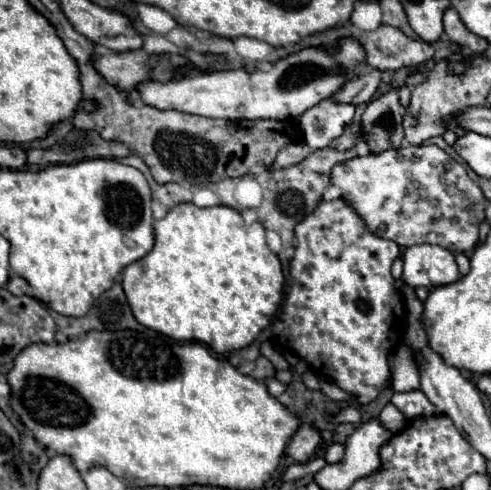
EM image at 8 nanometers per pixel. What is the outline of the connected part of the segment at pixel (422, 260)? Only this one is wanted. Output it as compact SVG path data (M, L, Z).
M435 244L411 246L403 252L403 282L417 286L445 286L459 280L455 256Z

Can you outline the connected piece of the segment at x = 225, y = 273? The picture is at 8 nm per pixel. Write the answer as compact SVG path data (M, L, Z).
M179 204L165 218L155 220L153 228L153 250L121 272L121 284L137 322L173 340L203 342L217 354L247 348L271 322L283 298L285 276L280 260L285 259L276 256L287 255L281 236L275 236L272 246L271 237L268 239L260 222L246 224L241 214L229 206L199 208L195 204Z

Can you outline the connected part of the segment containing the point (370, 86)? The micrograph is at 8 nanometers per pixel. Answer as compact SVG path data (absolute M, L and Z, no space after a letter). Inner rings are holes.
M373 70L371 74L367 76L359 76L359 78L349 78L335 94L333 94L333 100L339 102L339 104L365 104L371 100L373 92L377 90L381 82L381 72L379 70Z

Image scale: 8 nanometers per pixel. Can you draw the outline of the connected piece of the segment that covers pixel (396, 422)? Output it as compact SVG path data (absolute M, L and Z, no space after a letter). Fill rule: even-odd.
M387 404L380 412L378 418L381 420L383 426L391 430L391 432L401 430L405 422L407 422L407 418L404 417L403 413L397 406L393 406L393 404Z

